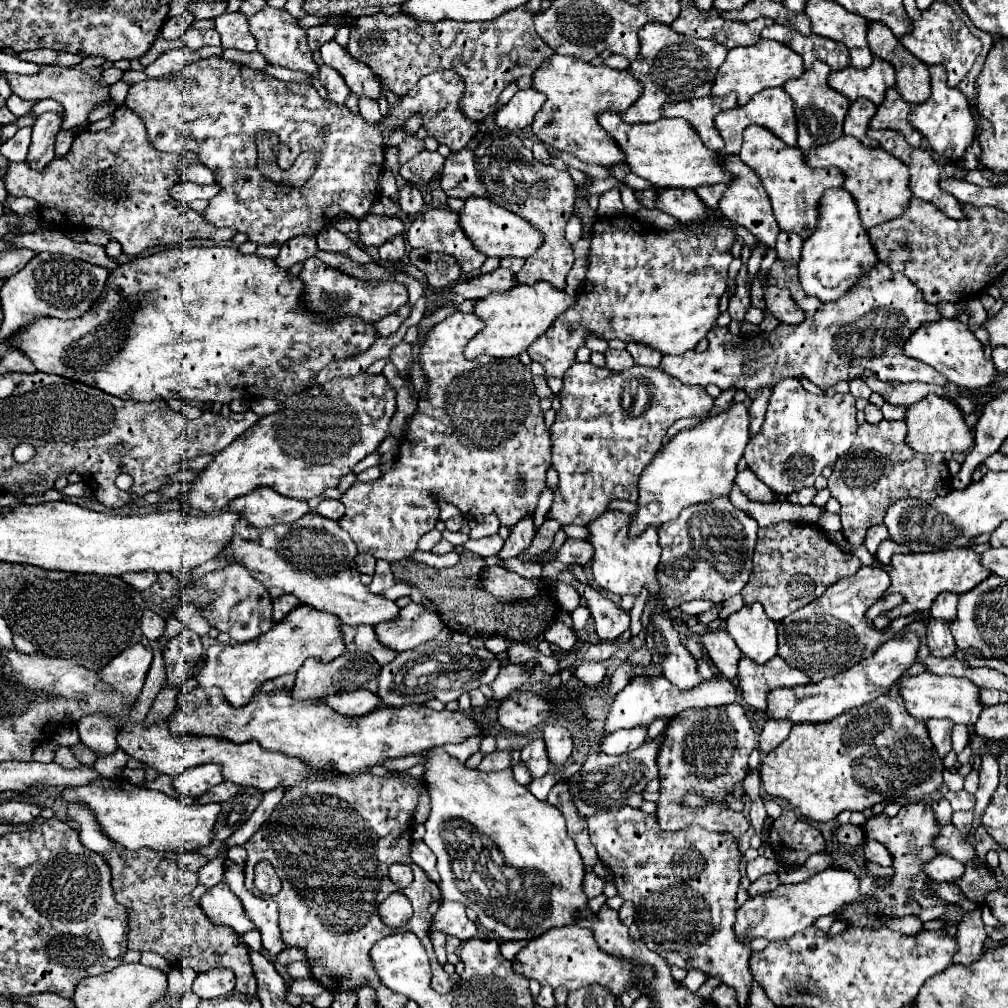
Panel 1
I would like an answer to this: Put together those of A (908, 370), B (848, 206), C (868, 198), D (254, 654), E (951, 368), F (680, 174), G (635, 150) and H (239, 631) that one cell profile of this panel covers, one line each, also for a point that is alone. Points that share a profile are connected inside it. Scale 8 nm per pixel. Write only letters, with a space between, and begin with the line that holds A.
A
B
C
D
E
F G
H

